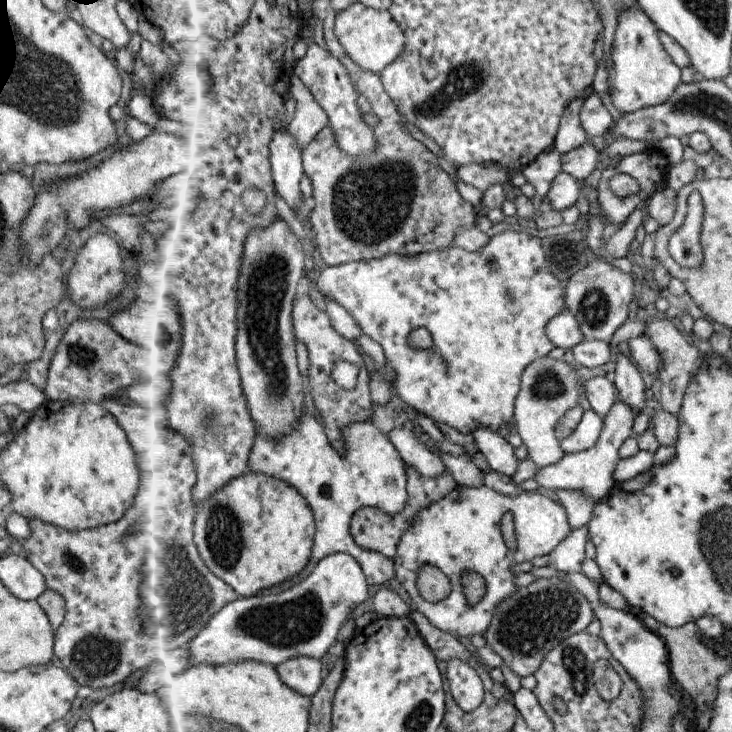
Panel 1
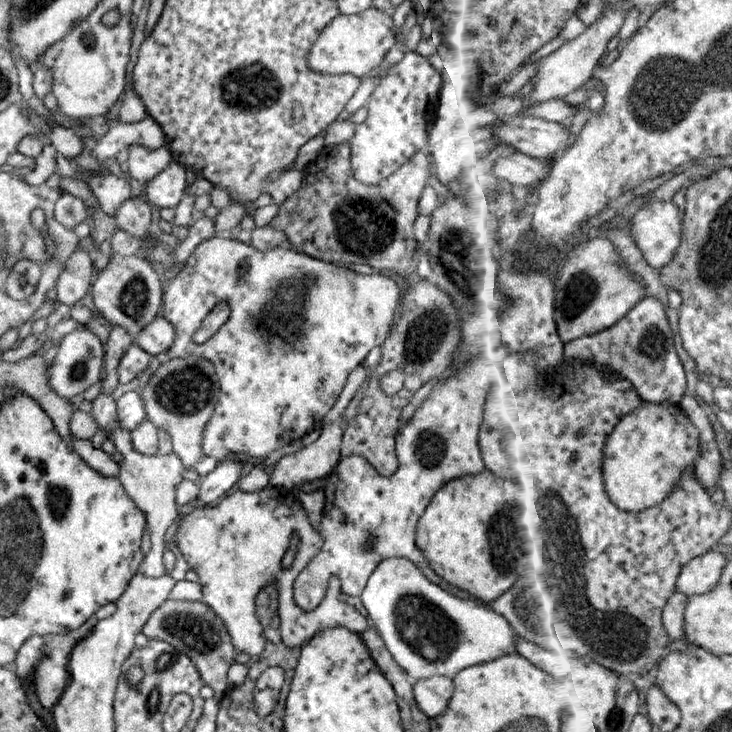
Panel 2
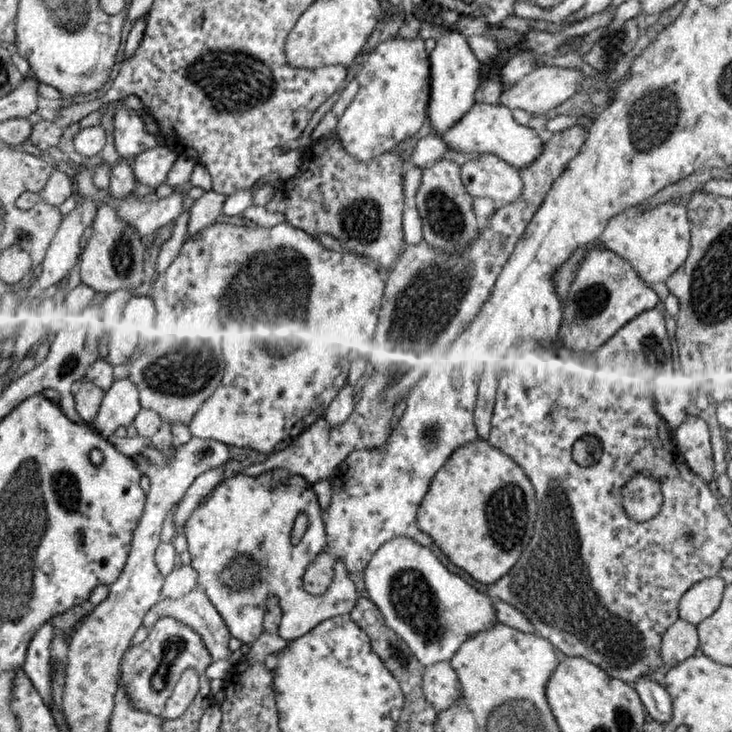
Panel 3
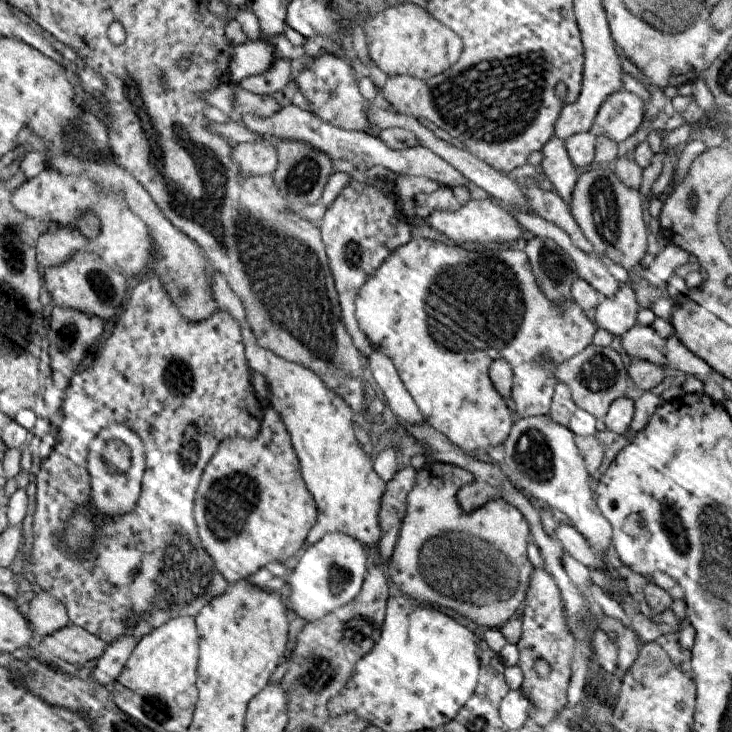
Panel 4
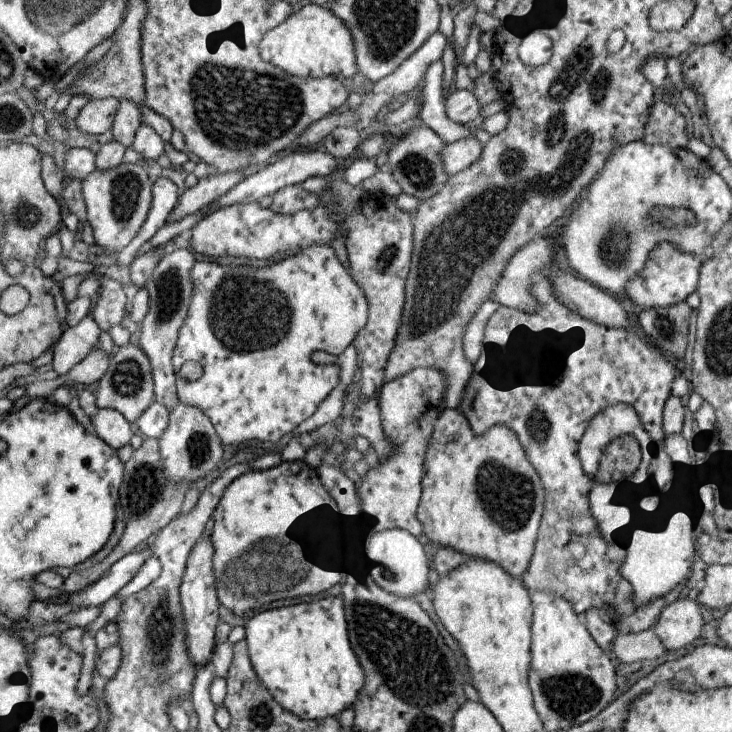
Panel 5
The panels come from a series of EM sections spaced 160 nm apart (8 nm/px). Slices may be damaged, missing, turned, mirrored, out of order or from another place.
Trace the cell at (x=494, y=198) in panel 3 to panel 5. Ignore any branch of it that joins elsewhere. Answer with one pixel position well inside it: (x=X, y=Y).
(x=458, y=156)

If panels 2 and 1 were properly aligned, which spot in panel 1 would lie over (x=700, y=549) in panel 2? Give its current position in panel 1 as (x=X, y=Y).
(x=28, y=558)

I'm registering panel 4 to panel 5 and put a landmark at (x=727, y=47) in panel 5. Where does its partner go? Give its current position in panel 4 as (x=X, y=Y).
(x=4, y=47)

